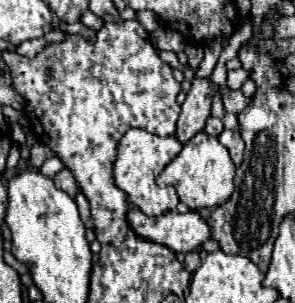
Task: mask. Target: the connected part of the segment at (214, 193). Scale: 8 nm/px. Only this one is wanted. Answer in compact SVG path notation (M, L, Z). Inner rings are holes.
M199 132L183 146L179 156L165 166L165 170L157 176L157 184L173 186L177 190L179 200L189 210L205 210L221 206L229 200L229 196L233 194L233 178L235 178L235 164L231 162L227 150L219 144L217 138Z

